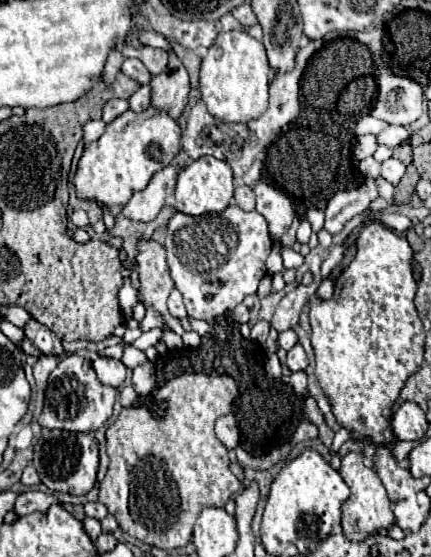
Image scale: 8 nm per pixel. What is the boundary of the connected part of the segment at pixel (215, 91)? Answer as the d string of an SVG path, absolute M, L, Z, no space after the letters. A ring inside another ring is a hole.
M245 30L221 32L201 60L199 89L207 110L223 122L249 122L259 118L269 104L269 82L273 78L267 54L261 42Z

